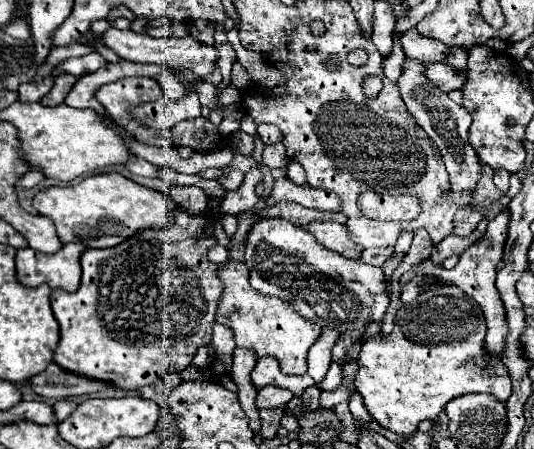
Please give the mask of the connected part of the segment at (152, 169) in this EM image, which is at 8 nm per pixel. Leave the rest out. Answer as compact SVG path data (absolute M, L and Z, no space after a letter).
M135 155L125 163L125 166L131 173L145 177L157 177L162 169Z

